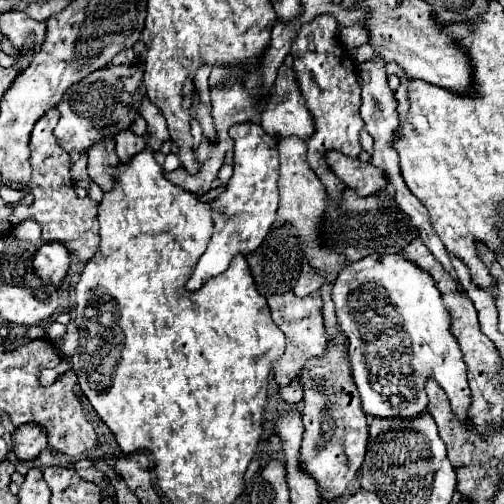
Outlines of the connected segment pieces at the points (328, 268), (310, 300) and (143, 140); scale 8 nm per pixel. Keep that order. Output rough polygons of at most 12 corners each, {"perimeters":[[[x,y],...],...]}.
{"perimeters":[[[278,140],[278,216],[298,228],[306,258],[332,282],[346,262],[320,246],[326,190],[306,142]],[[320,292],[266,296],[286,350],[274,362],[284,386],[328,346]],[[124,128],[116,138],[120,162],[146,148],[150,132]]]}

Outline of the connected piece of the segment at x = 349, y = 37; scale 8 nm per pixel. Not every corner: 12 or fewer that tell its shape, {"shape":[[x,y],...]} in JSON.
{"shape":[[360,24],[340,30],[348,50],[366,44],[368,32]]}

